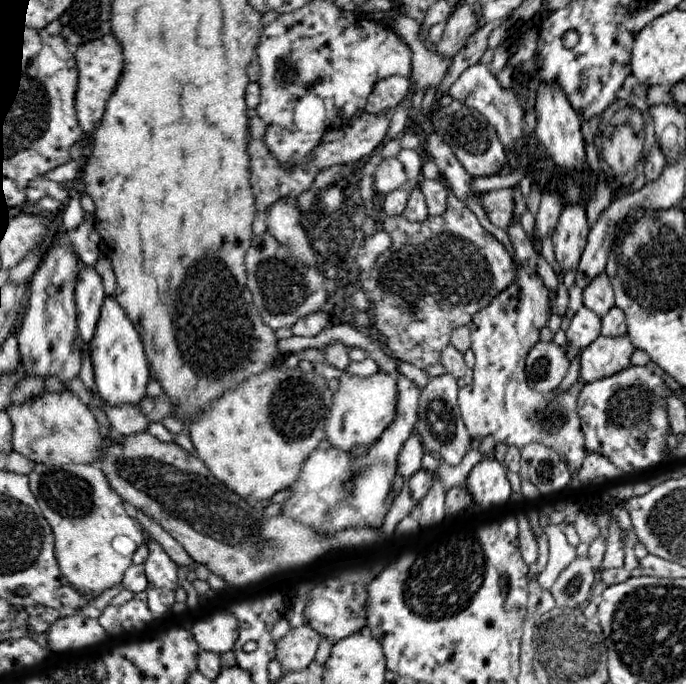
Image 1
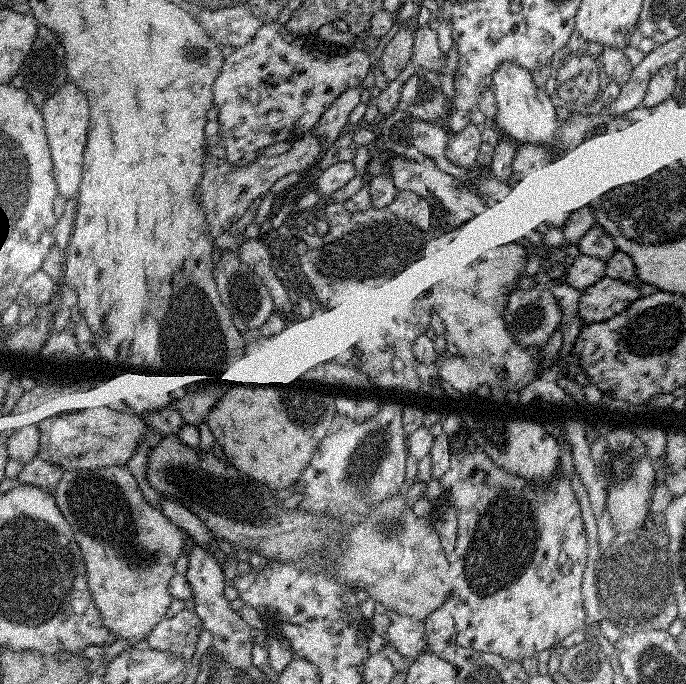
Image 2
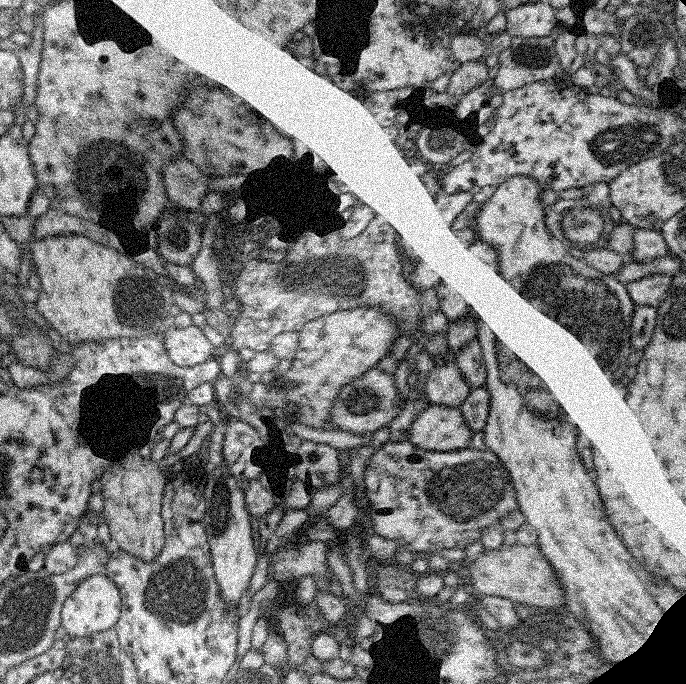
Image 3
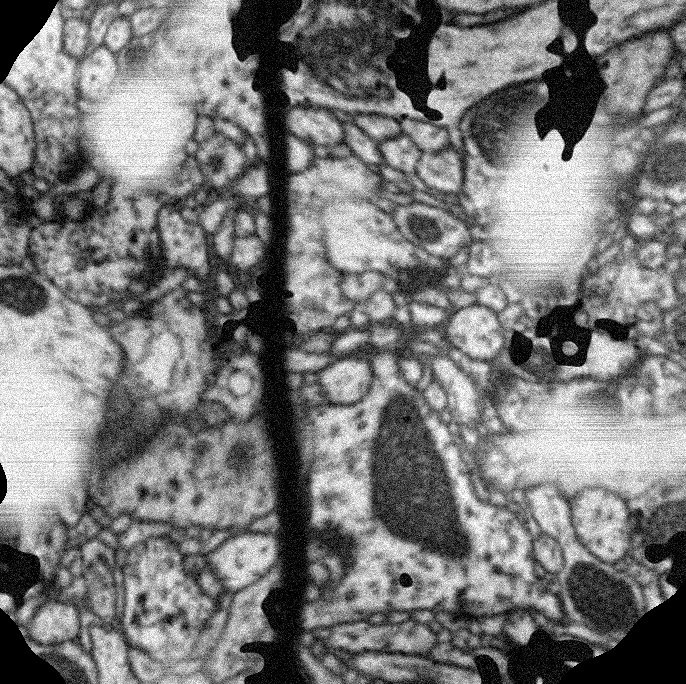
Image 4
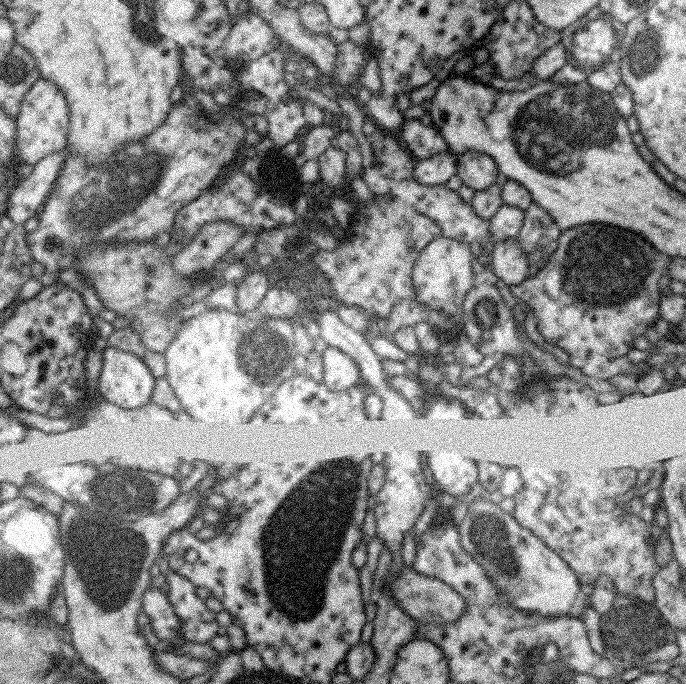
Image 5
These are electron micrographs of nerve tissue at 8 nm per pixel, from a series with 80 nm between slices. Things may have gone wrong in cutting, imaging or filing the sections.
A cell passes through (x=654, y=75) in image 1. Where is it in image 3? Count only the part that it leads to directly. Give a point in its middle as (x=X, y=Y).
(x=643, y=196)

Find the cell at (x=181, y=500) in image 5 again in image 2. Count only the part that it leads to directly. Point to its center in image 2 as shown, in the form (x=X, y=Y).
(x=131, y=548)

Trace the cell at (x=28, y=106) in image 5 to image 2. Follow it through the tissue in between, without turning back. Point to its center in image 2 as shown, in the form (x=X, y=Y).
(x=68, y=118)

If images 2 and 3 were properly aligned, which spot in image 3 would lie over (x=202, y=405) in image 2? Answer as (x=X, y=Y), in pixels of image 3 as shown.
(x=44, y=229)

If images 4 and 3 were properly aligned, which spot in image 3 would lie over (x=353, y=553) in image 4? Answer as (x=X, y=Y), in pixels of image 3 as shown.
(x=42, y=376)

